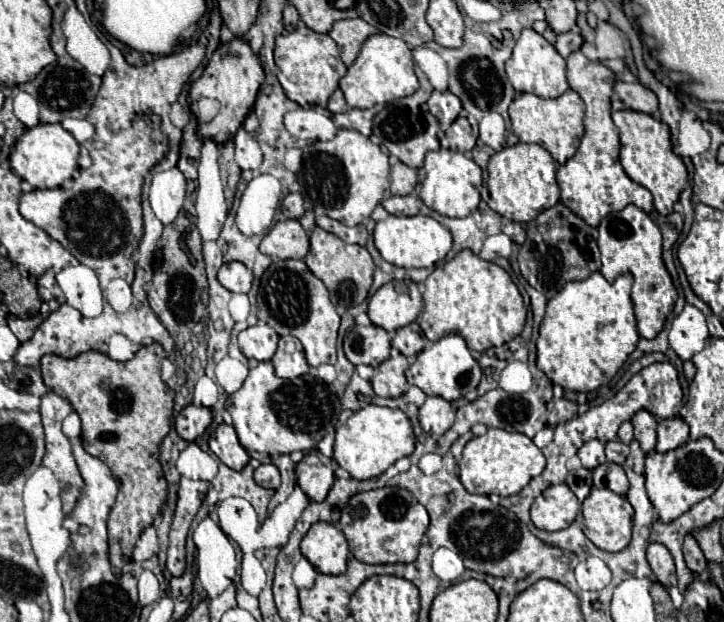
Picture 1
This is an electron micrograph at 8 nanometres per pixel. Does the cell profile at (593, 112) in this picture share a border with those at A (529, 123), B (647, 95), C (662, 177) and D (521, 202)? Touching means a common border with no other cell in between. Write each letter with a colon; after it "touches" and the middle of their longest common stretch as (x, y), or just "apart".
A: touches (582, 122)
B: touches (610, 95)
C: touches (623, 167)
D: touches (557, 183)

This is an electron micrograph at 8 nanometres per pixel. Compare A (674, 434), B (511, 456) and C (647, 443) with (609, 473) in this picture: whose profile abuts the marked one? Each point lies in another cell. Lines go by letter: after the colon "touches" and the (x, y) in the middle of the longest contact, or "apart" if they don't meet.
A: apart
B: apart
C: apart

